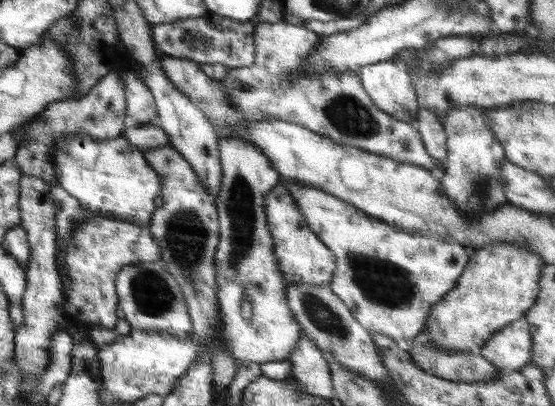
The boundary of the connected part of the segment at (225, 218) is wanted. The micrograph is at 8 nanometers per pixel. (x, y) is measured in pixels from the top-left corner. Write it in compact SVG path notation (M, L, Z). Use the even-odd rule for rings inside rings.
M220 138L218 150L222 167L221 187L216 199L220 238L214 253L214 268L217 282L216 296L220 301L219 334L223 335L217 335L217 338L225 340L227 352L235 360L237 369L245 364L289 360L303 332L287 305L286 281L274 254L274 241L269 233L264 208L265 196L281 183L282 179L269 158L254 143L246 139Z

